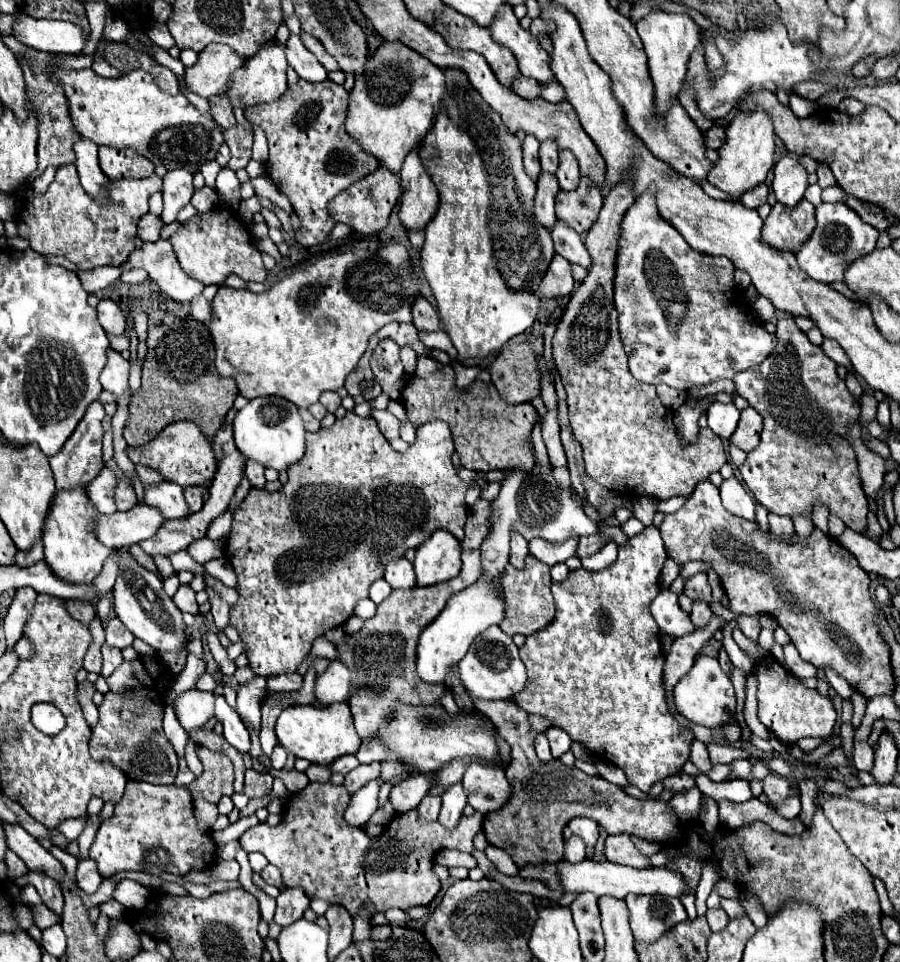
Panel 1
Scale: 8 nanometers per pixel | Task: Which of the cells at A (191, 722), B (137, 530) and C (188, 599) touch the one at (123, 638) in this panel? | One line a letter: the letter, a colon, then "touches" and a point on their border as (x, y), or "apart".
A: apart
B: apart
C: apart

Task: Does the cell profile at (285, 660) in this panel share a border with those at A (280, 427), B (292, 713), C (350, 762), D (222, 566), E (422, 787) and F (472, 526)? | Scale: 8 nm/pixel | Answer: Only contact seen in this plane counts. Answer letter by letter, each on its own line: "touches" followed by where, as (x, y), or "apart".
A: touches (303, 454)
B: apart
C: apart
D: touches (232, 570)
E: apart
F: touches (464, 524)

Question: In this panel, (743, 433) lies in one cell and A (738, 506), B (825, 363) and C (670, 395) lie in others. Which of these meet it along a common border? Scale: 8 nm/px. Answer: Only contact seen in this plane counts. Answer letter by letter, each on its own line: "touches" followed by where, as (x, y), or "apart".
A: apart
B: touches (762, 426)
C: apart

